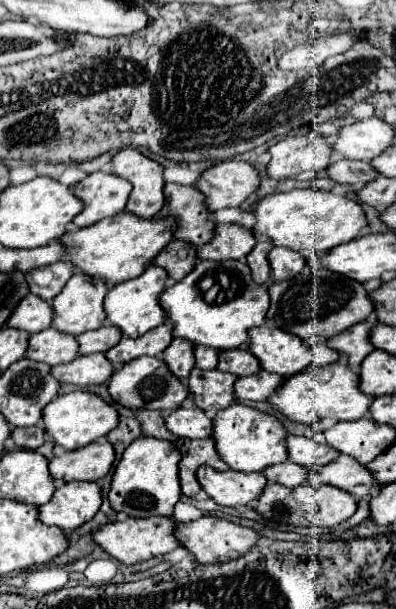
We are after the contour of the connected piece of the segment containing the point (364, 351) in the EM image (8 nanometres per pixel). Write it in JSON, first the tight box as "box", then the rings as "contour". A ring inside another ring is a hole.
{"box":[327,318,379,370],"contour":[[[375,318],[369,322],[359,322],[357,326],[351,326],[349,330],[343,330],[341,334],[337,334],[337,338],[327,340],[329,346],[333,346],[335,350],[339,350],[341,354],[347,356],[347,364],[357,370],[363,362],[363,358],[375,350],[373,342],[371,342],[371,330],[373,326],[379,324]]]}

